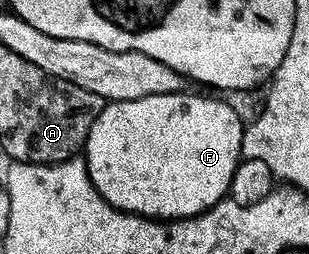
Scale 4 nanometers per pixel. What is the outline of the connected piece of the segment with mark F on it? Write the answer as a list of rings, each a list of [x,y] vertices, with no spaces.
[[[192,93],[142,96],[142,100],[108,102],[104,107],[104,111],[98,116],[98,120],[94,120],[88,138],[82,147],[82,157],[84,163],[88,166],[88,175],[94,184],[94,188],[98,188],[100,195],[114,208],[125,210],[127,214],[140,214],[144,218],[175,220],[178,218],[193,218],[196,214],[201,214],[203,210],[210,209],[214,204],[225,201],[230,188],[230,180],[234,176],[234,168],[242,160],[240,149],[242,148],[245,123],[240,122],[239,112],[230,103],[223,102],[220,98],[207,98],[204,94]]]

